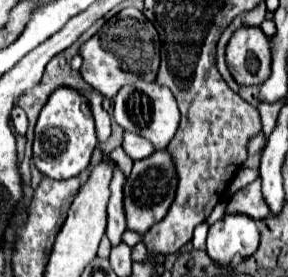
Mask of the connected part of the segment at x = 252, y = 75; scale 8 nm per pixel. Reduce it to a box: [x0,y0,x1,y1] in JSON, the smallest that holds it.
[227,27,271,85]

